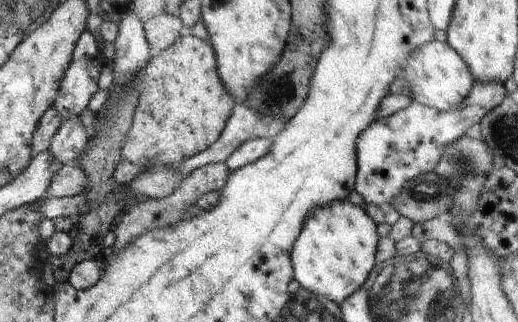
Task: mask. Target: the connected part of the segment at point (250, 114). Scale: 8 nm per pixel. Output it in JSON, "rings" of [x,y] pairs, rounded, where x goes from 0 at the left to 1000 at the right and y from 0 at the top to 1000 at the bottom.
{"rings":[[[456,320],[425,429],[388,475],[357,491],[342,516],[344,537],[351,550],[359,550],[369,543],[371,531],[382,519],[392,519],[405,506],[434,503],[471,438],[488,429],[525,435],[544,407],[554,376],[539,360],[529,366],[502,360],[471,323]]]}

